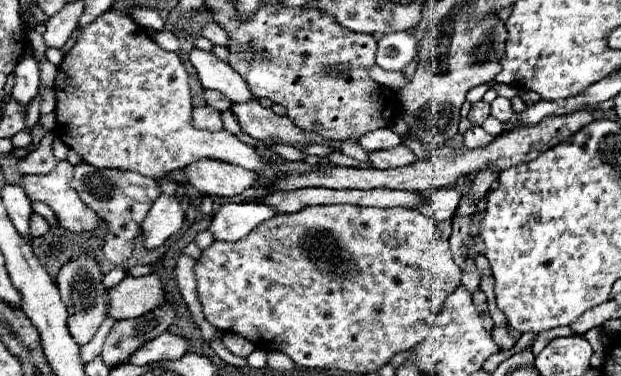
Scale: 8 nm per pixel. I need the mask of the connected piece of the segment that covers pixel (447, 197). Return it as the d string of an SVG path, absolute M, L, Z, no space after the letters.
M437 189L437 191L433 191L431 197L429 197L429 205L433 207L435 221L449 219L457 209L459 199L461 199L461 193L455 191L455 189Z

